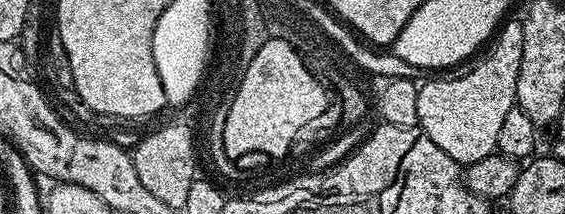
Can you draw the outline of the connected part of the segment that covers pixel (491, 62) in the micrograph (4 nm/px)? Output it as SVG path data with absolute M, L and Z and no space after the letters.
M507 18L493 36L490 52L471 71L455 79L430 79L419 86L416 101L418 126L460 165L475 163L480 161L480 157L495 154L500 125L508 109L517 104L523 40L522 19Z

